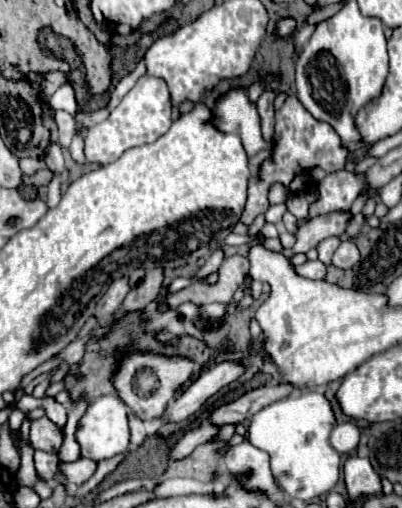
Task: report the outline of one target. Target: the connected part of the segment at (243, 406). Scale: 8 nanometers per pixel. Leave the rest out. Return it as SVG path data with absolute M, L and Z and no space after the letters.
M271 385L271 387L259 387L253 391L247 391L239 399L213 409L213 413L209 415L209 421L217 427L245 421L245 419L253 417L253 413L257 413L265 405L287 397L289 393L293 393L291 385Z

